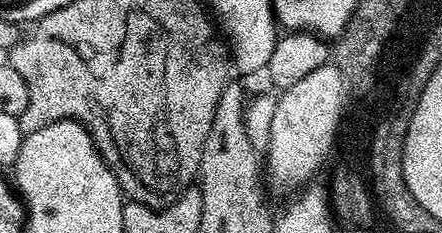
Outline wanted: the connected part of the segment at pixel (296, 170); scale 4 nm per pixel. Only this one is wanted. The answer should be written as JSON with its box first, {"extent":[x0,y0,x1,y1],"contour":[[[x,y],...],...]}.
{"extent":[263,62,341,192],"contour":[[[332,62],[315,69],[315,73],[303,77],[303,81],[298,81],[296,85],[291,85],[291,89],[280,92],[275,121],[271,121],[269,130],[269,156],[266,154],[263,159],[270,188],[296,192],[312,180],[309,178],[324,163],[326,165],[333,150],[333,139],[336,137],[333,134],[333,122],[340,107],[341,76]]]}

